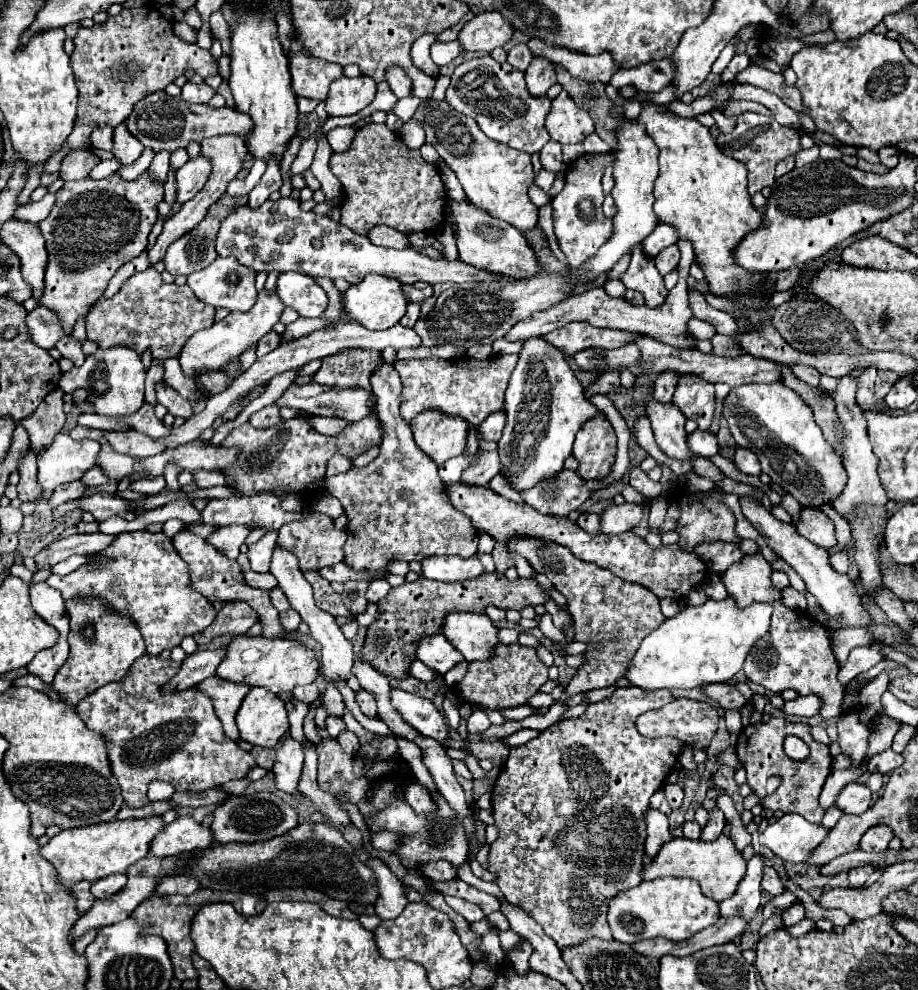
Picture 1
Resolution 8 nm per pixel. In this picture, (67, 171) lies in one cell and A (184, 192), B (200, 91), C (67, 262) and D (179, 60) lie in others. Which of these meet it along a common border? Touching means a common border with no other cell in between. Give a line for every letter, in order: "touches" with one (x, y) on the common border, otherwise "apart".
A: apart
B: apart
C: touches (76, 179)
D: touches (82, 149)

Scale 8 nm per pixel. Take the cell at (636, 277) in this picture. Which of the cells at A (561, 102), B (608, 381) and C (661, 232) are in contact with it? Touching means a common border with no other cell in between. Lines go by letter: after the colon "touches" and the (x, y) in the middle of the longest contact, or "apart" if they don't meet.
A: apart
B: apart
C: touches (645, 251)

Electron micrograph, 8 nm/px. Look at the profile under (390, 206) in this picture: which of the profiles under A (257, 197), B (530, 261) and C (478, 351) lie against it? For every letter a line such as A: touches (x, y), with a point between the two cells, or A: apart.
A: apart
B: touches (445, 210)
C: apart

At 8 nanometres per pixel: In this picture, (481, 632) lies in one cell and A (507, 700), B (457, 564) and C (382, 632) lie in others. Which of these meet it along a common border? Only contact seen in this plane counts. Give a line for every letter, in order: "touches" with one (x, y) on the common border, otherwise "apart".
A: touches (487, 658)
B: apart
C: touches (456, 611)

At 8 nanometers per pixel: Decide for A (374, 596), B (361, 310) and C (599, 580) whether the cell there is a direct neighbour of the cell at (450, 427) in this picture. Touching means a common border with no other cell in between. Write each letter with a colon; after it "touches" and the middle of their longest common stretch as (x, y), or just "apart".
A: apart
B: apart
C: apart

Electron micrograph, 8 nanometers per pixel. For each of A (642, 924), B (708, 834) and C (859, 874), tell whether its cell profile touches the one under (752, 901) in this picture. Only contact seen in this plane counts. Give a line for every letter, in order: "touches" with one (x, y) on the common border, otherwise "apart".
A: touches (719, 910)
B: apart
C: apart

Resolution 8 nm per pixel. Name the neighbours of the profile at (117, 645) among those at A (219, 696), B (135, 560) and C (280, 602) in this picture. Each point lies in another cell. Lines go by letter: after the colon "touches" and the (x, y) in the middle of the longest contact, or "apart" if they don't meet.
A: apart
B: touches (118, 614)
C: apart

